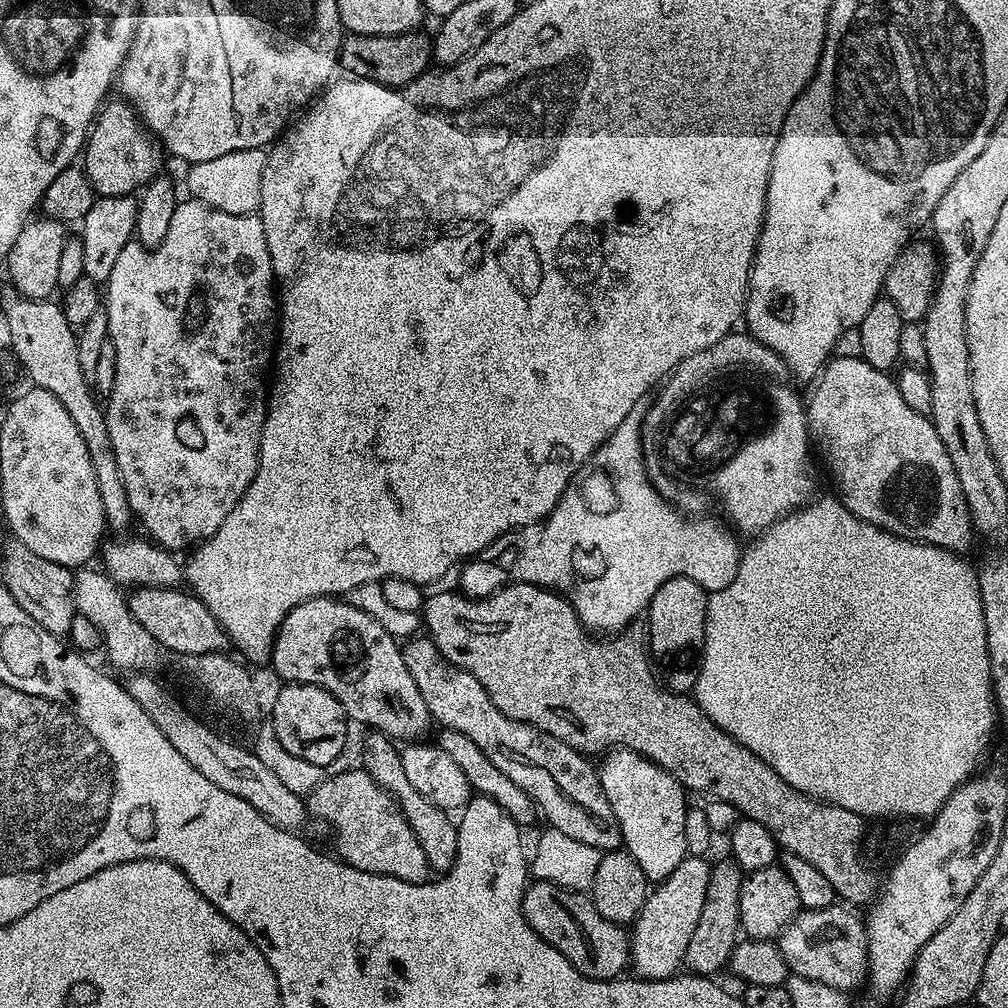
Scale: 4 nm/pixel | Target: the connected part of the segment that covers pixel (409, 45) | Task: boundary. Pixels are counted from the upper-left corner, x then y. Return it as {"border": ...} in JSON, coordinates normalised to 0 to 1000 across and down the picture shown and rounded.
{"border":[[[410,30],[394,36],[346,35],[337,45],[336,66],[342,67],[346,76],[370,79],[387,87],[399,87],[426,70],[430,63],[428,39],[419,33],[420,31]]]}

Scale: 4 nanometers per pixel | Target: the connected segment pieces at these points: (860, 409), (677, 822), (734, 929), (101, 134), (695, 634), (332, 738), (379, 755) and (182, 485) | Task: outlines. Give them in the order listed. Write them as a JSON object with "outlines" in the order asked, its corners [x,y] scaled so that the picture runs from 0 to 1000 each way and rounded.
{"outlines":[[[[829,353],[818,360],[809,381],[806,398],[803,396],[800,401],[802,427],[809,443],[812,448],[813,443],[825,467],[825,476],[829,479],[828,491],[837,504],[885,532],[926,540],[940,548],[959,549],[966,525],[942,450],[938,450],[938,442],[935,442],[935,435],[931,435],[931,427],[924,416],[899,401],[892,390],[890,378],[881,369],[873,369],[854,354]]],[[[610,741],[595,756],[596,758],[593,758],[595,779],[615,816],[615,831],[618,840],[623,848],[628,849],[635,856],[637,867],[641,867],[644,875],[659,873],[665,867],[669,867],[673,855],[677,855],[683,848],[681,808],[685,795],[682,794],[684,791],[681,789],[679,779],[673,777],[661,764],[657,764],[657,760],[653,760],[637,748],[626,746],[624,742]]],[[[733,857],[705,858],[704,875],[700,878],[700,895],[696,895],[696,907],[692,907],[692,919],[688,919],[688,927],[685,931],[685,938],[681,938],[678,959],[691,968],[709,969],[723,959],[726,944],[736,929],[734,920],[734,884],[739,866]]],[[[114,98],[111,101],[106,100],[96,112],[81,149],[82,169],[86,173],[92,191],[98,195],[125,194],[134,191],[137,188],[144,186],[152,176],[158,174],[161,157],[163,158],[160,144],[140,122],[135,109],[126,100]]],[[[670,571],[653,581],[649,593],[643,599],[641,638],[646,650],[652,656],[655,654],[667,671],[677,670],[679,662],[697,648],[702,592],[703,588],[699,587],[696,581],[692,581],[692,577],[680,571]]],[[[283,678],[281,682],[270,698],[268,711],[268,717],[281,743],[317,761],[326,760],[327,756],[342,749],[341,737],[345,734],[347,715],[341,709],[335,692],[314,679]]],[[[369,726],[365,729],[367,730],[361,738],[358,759],[377,780],[392,790],[404,815],[407,816],[408,822],[411,823],[419,839],[420,846],[423,847],[426,862],[433,867],[444,865],[452,854],[454,819],[445,807],[431,800],[425,793],[419,791],[419,788],[415,788],[411,780],[404,775],[394,739],[381,727]]],[[[193,196],[186,197],[176,201],[173,216],[169,216],[169,228],[156,246],[148,248],[134,240],[124,244],[121,252],[117,252],[117,260],[113,260],[113,268],[109,268],[109,276],[101,290],[101,308],[107,313],[107,336],[115,352],[113,383],[105,393],[105,423],[132,513],[143,519],[148,528],[144,529],[154,539],[168,546],[189,545],[206,537],[248,482],[258,457],[258,436],[268,392],[268,366],[276,337],[276,294],[272,289],[268,244],[264,244],[264,228],[260,228],[257,213],[224,212]]]]}

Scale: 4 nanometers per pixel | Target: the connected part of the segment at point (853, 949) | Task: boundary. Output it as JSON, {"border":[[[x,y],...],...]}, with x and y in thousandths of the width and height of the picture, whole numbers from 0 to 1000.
{"border":[[[830,895],[822,901],[804,901],[790,906],[781,921],[772,930],[772,939],[776,942],[776,950],[780,950],[783,965],[796,970],[804,970],[804,974],[815,974],[818,978],[827,978],[827,982],[848,985],[852,976],[856,977],[861,970],[861,922],[858,914],[848,909],[844,900]]]}

